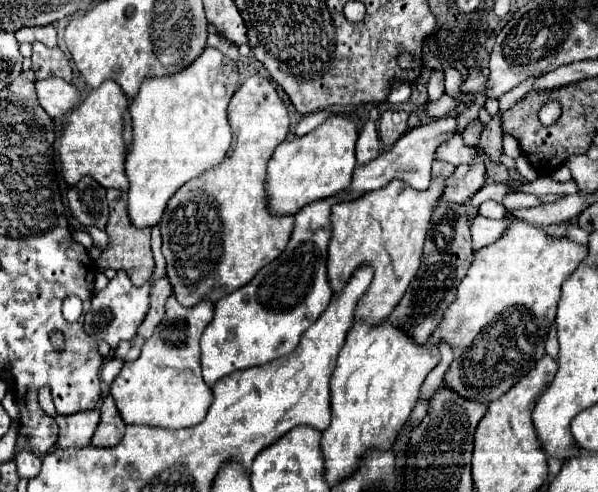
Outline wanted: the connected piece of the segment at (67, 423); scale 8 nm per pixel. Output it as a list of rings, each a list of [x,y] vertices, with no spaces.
[[[99,409],[79,411],[65,417],[59,415],[55,421],[59,425],[59,439],[57,439],[59,449],[85,447],[91,443],[91,437],[99,423]]]

